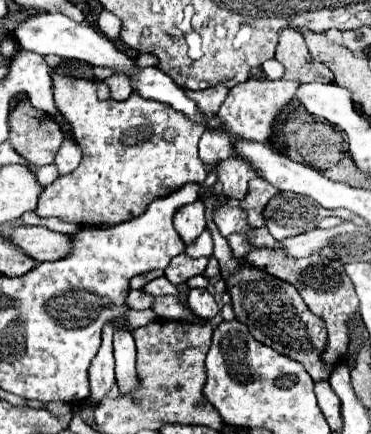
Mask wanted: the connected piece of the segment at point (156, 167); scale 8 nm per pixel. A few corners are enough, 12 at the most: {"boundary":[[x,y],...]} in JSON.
{"boundary":[[53,75],[83,159],[39,217],[83,227],[139,217],[215,171],[239,201],[261,177],[205,165],[205,125],[167,103],[101,101]]}

